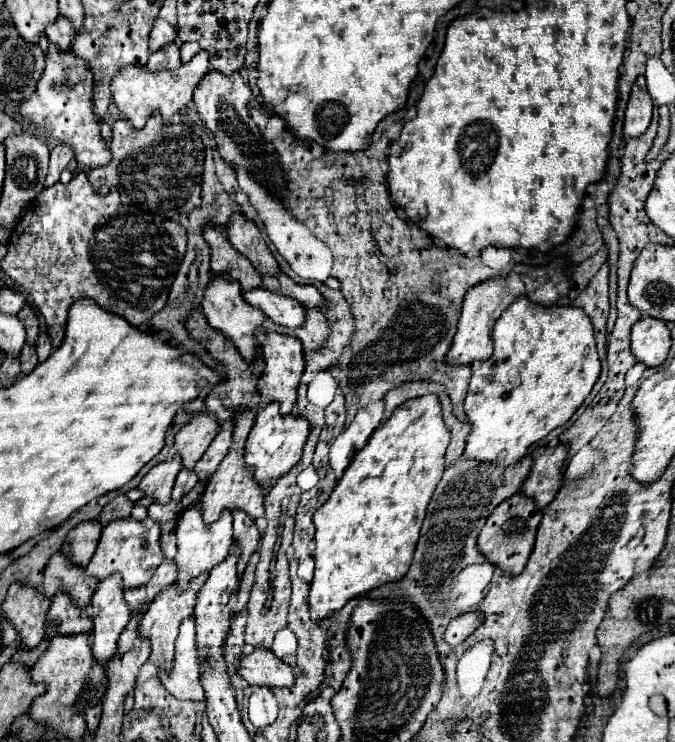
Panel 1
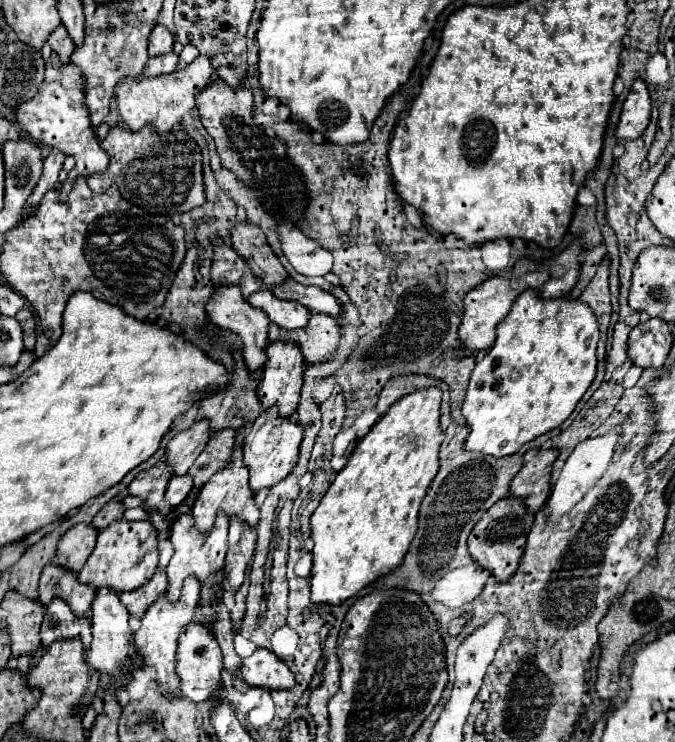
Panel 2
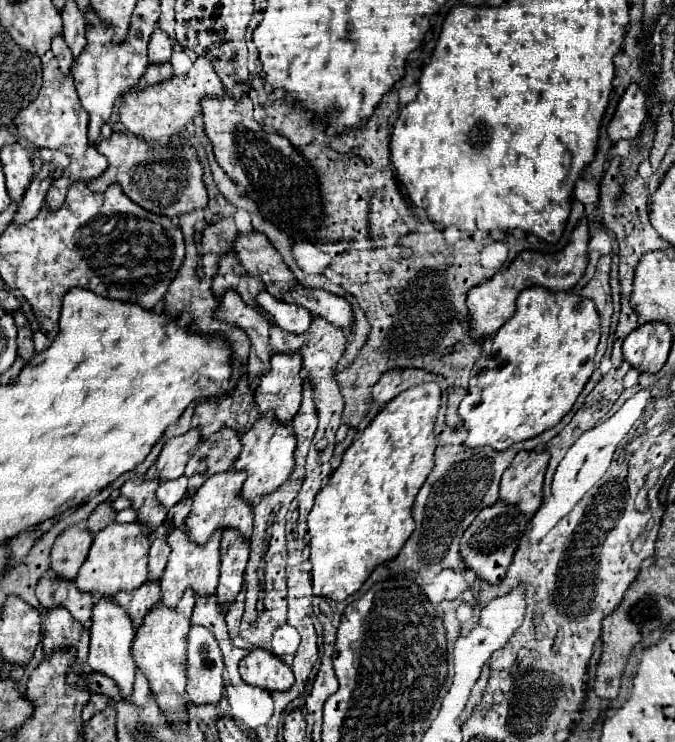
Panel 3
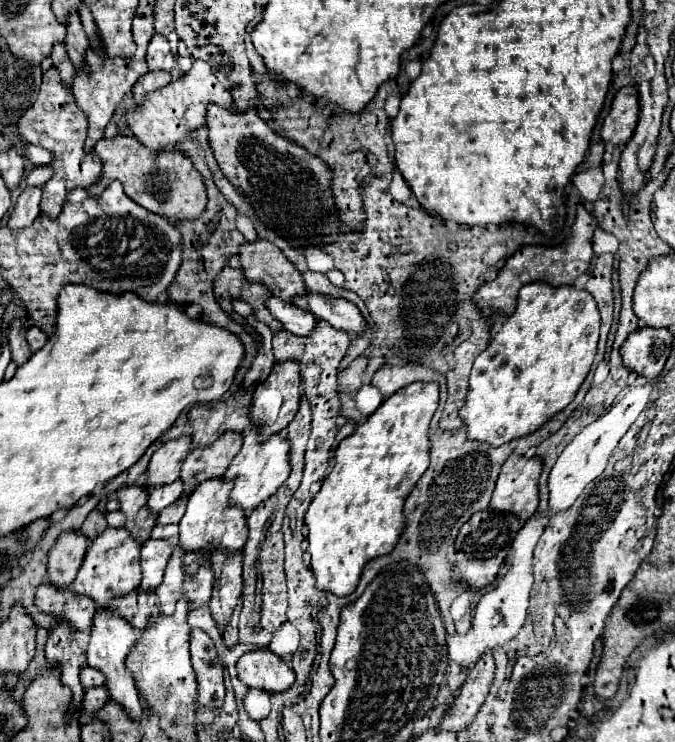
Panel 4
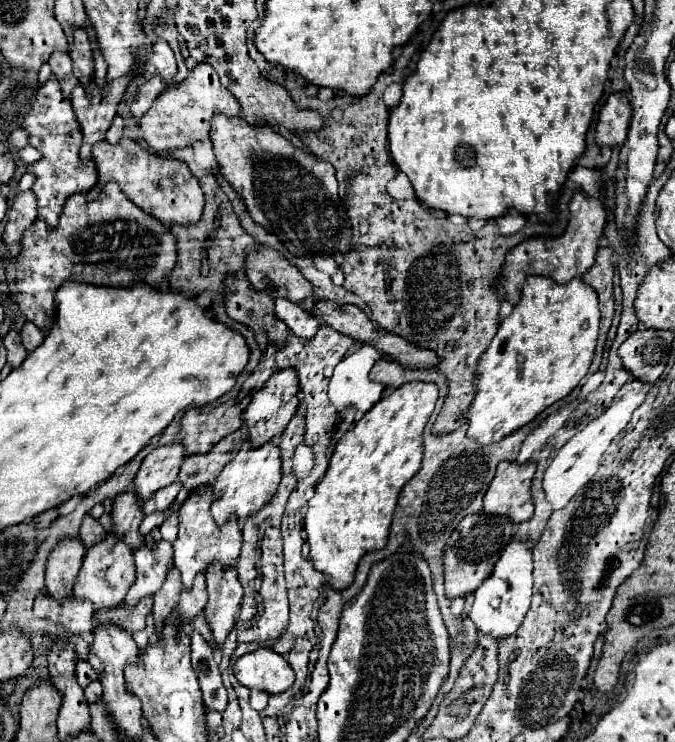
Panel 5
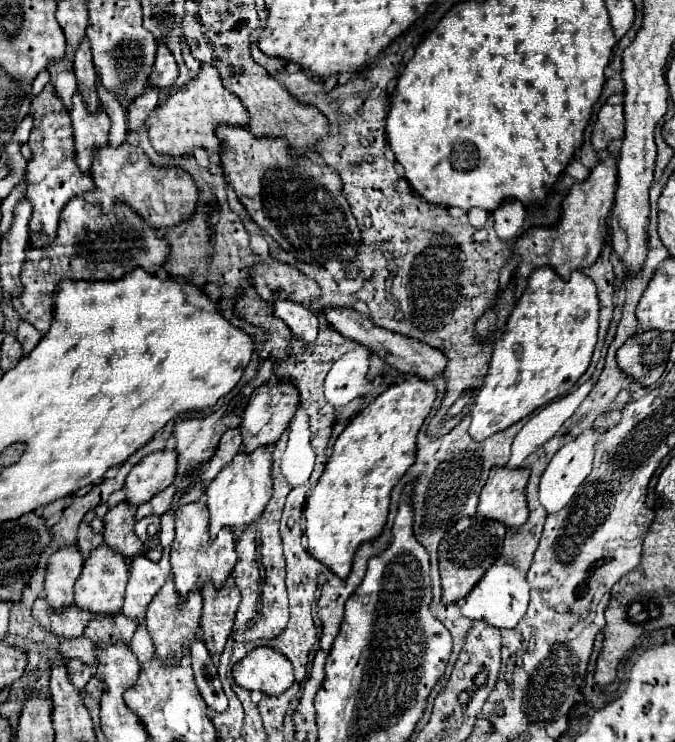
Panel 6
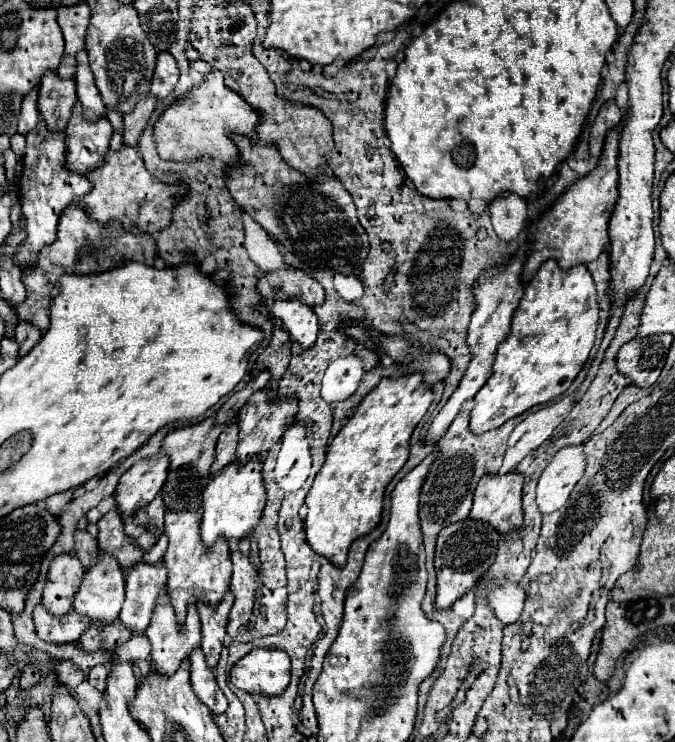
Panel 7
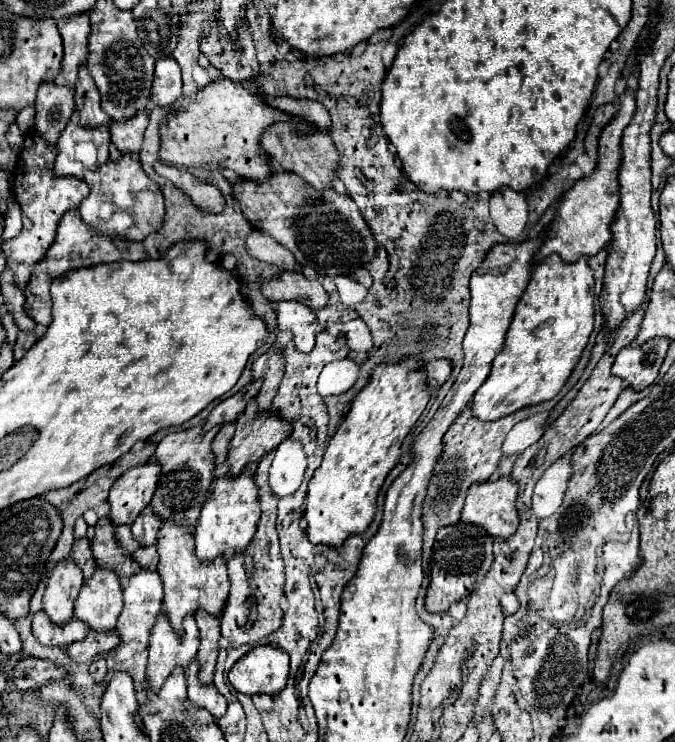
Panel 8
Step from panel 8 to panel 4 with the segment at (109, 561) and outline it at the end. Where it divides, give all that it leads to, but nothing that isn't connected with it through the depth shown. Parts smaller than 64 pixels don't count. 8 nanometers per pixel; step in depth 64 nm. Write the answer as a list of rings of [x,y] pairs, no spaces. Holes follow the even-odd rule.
[[[130,484],[118,490],[120,512],[126,516],[124,528],[134,536],[138,544],[150,538],[150,530],[156,518],[156,514],[148,510],[146,500],[148,500],[148,490],[144,490],[144,486],[140,484]]]

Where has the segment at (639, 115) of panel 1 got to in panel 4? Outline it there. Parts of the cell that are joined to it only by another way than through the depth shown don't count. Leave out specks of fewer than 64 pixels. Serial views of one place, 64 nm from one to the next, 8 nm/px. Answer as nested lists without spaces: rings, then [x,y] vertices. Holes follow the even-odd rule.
[[[624,86],[612,100],[610,112],[602,122],[600,136],[604,142],[620,146],[632,138],[638,118],[638,92],[634,86]]]

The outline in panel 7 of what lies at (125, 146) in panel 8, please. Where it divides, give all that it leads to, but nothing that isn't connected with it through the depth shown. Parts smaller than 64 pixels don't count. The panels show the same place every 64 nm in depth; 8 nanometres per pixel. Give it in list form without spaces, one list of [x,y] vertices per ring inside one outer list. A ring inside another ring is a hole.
[[[148,96],[146,100],[140,100],[140,104],[136,104],[136,108],[124,116],[124,130],[122,130],[122,142],[126,146],[138,146],[138,140],[144,132],[144,128],[148,126],[150,114],[156,108],[156,98]]]

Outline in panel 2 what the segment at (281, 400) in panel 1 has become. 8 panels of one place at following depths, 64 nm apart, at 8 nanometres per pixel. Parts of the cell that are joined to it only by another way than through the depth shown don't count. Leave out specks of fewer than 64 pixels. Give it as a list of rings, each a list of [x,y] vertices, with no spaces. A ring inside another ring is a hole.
[[[272,342],[266,348],[268,362],[264,366],[264,376],[256,388],[262,408],[278,406],[280,416],[290,418],[300,400],[304,358],[296,344]]]

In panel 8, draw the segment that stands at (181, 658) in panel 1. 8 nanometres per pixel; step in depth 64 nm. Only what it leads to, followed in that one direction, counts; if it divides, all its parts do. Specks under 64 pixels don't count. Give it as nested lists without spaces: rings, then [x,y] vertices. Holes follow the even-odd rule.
[[[196,660],[186,668],[186,678],[188,678],[188,698],[194,706],[208,710],[216,720],[224,716],[226,712],[226,698],[214,688],[214,684],[202,686],[198,682],[198,666]]]

